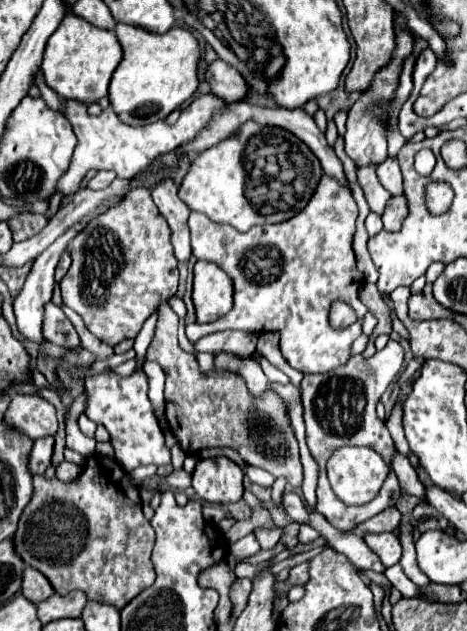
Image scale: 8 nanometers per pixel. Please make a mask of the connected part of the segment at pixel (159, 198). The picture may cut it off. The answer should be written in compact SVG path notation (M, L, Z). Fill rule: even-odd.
M162 181L162 185L156 185L154 189L154 203L172 229L174 257L178 261L188 261L192 257L190 231L188 231L190 209L180 201L176 191L178 191L176 185L170 185L170 181Z

